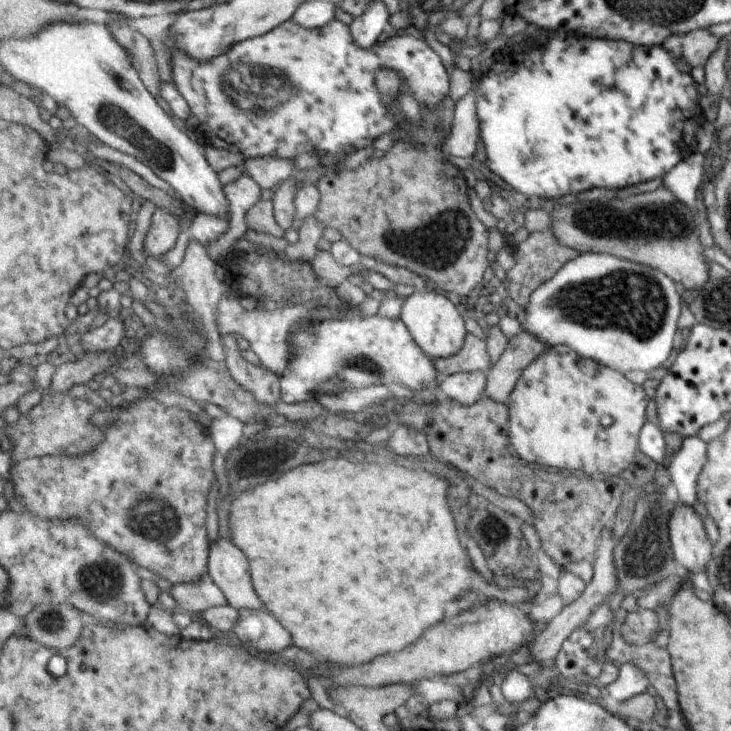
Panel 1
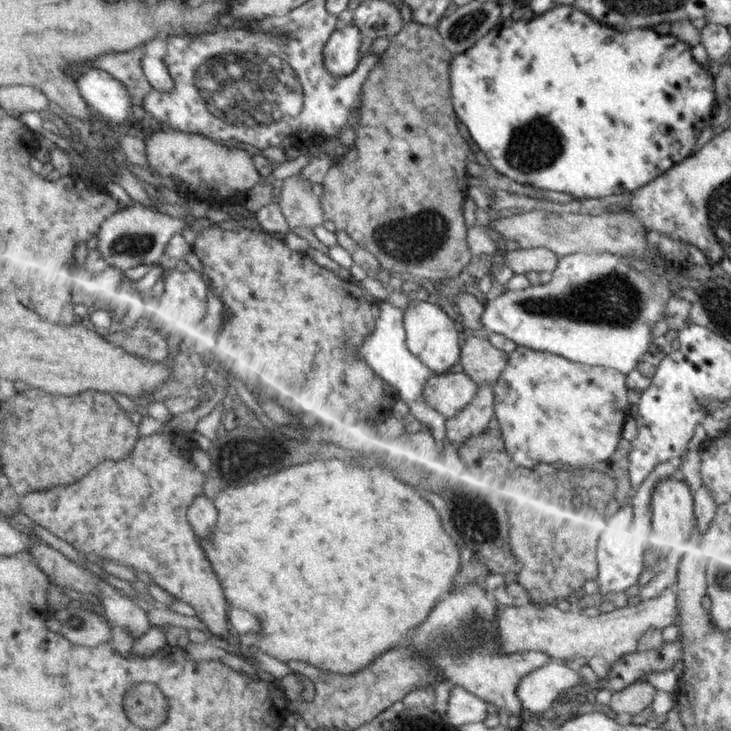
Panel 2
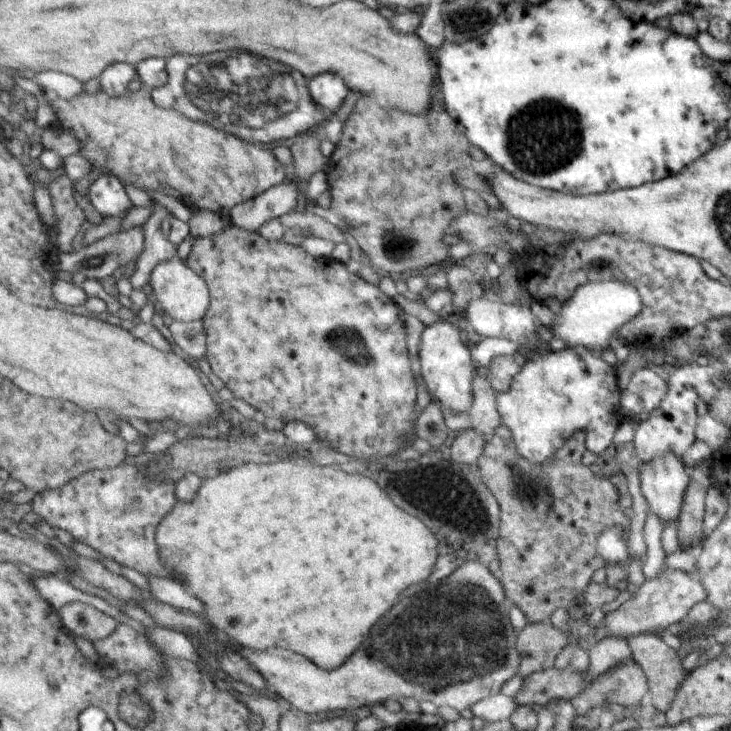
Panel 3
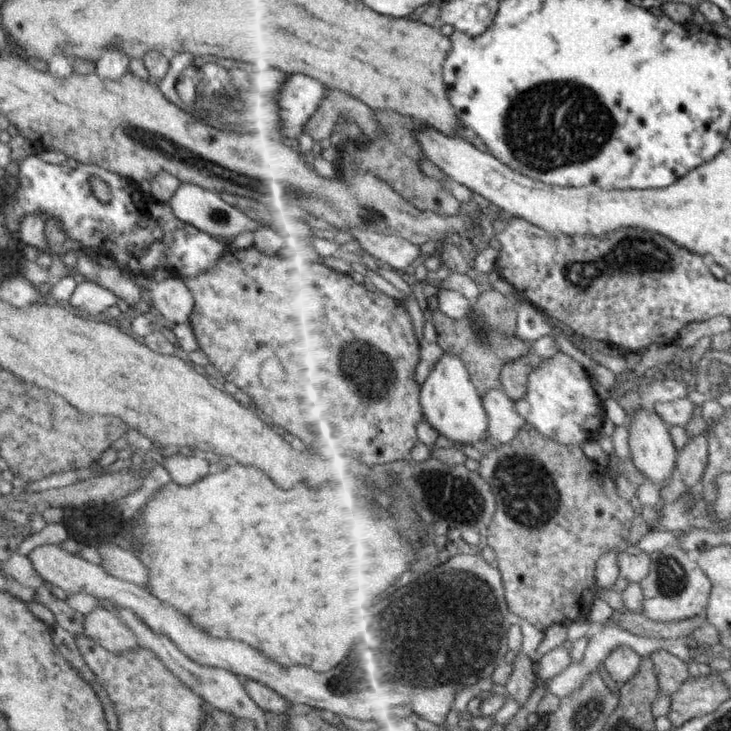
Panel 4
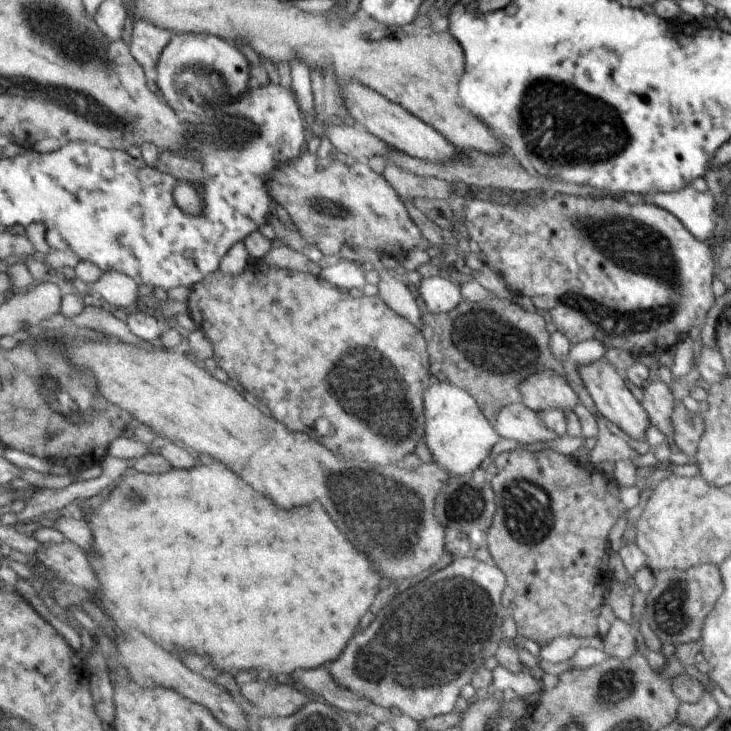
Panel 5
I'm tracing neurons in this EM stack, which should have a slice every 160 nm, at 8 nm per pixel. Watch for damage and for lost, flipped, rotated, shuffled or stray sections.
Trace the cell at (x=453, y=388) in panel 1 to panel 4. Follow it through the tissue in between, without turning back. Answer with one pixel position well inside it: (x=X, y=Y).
(x=504, y=422)

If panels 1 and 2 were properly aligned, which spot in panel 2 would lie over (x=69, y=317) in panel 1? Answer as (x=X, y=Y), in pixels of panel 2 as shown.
(x=74, y=319)

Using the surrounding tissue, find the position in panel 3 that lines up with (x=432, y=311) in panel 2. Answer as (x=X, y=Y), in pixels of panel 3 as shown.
(x=437, y=313)

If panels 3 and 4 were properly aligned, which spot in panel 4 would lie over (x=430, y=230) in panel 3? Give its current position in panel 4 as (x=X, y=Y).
(x=429, y=226)

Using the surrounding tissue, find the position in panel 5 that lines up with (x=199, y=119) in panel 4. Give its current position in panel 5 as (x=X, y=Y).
(x=198, y=115)

